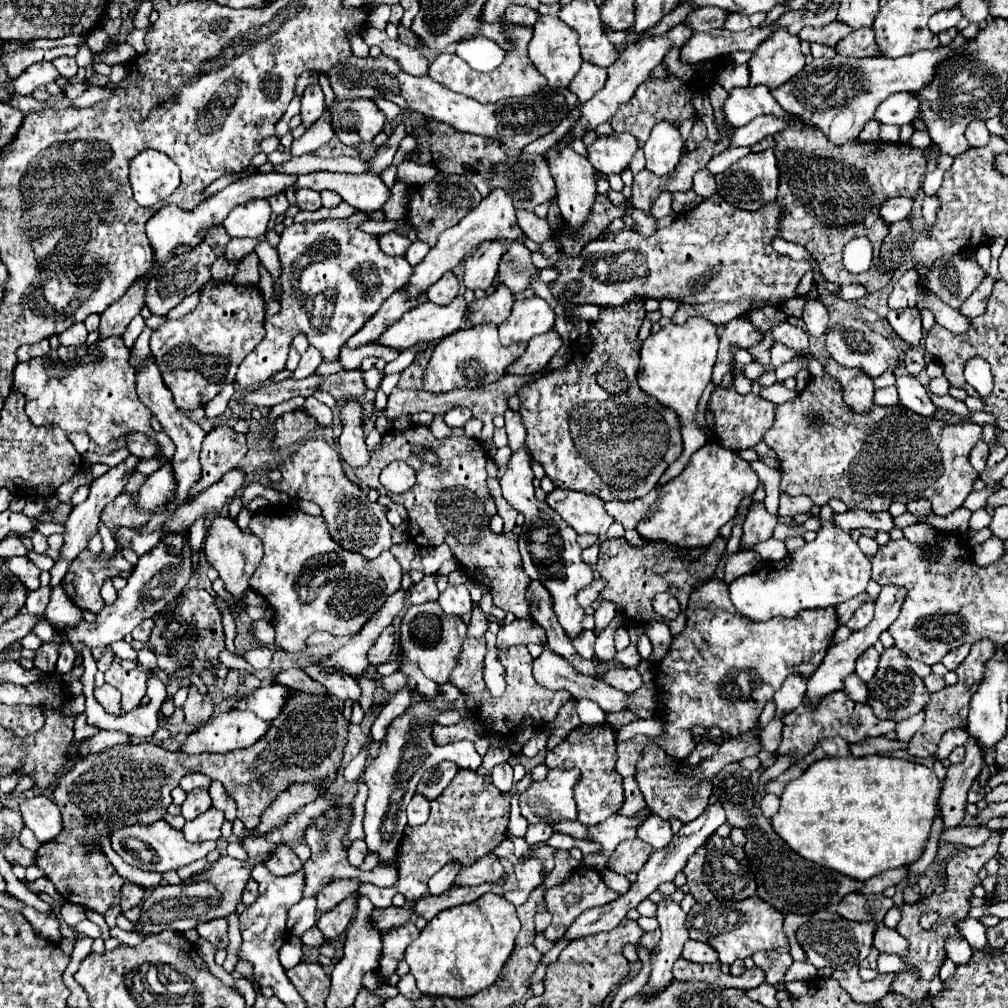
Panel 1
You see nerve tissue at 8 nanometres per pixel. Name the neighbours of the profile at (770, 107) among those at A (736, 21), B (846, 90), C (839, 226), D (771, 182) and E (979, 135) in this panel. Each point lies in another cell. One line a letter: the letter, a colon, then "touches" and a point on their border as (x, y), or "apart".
A: apart
B: touches (787, 110)
C: touches (797, 124)
D: apart
E: apart

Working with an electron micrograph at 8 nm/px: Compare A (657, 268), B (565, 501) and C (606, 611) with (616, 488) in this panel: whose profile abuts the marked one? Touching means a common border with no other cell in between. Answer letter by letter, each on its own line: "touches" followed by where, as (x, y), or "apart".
A: touches (623, 304)
B: touches (582, 491)
C: apart

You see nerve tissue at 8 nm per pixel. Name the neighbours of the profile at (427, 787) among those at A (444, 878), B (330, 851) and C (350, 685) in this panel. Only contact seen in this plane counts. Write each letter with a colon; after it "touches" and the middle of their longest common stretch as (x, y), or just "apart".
A: apart
B: apart
C: apart

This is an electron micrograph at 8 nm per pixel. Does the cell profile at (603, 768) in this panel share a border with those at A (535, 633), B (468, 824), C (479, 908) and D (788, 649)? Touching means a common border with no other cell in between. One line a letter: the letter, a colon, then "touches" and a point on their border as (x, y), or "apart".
A: apart
B: apart
C: apart
D: touches (615, 762)

